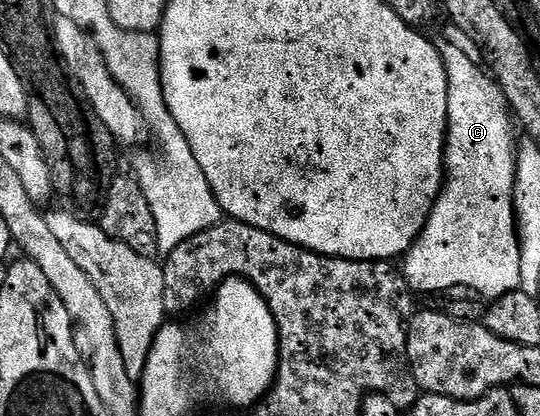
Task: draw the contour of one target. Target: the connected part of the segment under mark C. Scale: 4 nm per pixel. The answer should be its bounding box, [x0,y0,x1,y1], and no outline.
[402,39,522,299]

